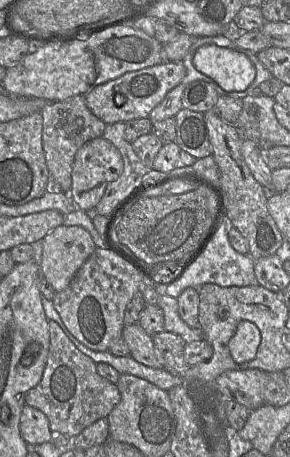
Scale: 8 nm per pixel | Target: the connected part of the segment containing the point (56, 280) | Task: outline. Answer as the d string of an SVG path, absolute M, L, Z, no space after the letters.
M58 226L41 240L41 275L56 293L67 288L96 249L90 233L79 226Z

